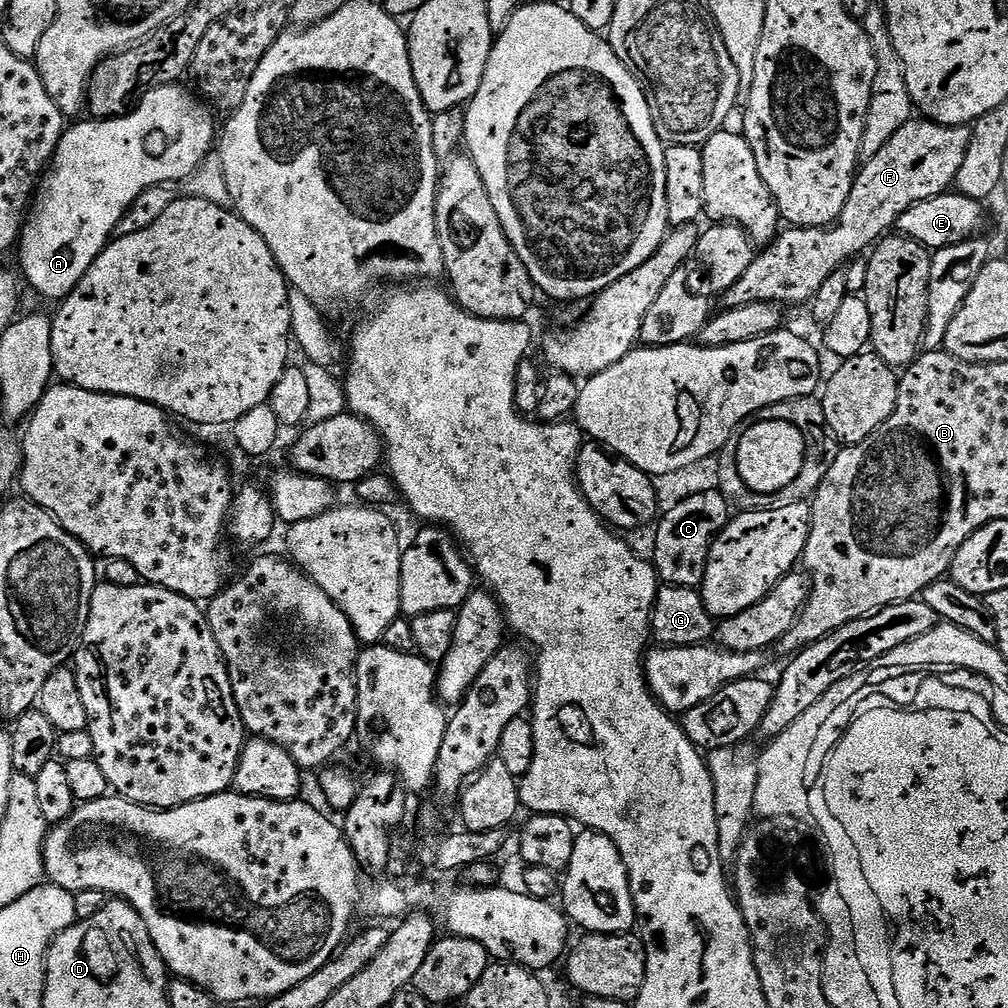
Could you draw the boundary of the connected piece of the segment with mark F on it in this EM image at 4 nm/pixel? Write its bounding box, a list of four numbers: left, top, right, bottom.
[723,118,972,309]

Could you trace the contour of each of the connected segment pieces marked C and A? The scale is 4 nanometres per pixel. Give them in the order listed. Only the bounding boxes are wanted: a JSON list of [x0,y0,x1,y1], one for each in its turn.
[[650,490,730,589],[18,83,218,302]]

